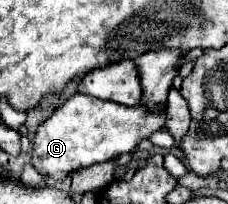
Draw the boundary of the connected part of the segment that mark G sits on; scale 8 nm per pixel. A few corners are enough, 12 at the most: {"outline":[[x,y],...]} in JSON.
{"outline":[[76,93],[38,127],[32,165],[64,179],[134,153],[166,107]]}

